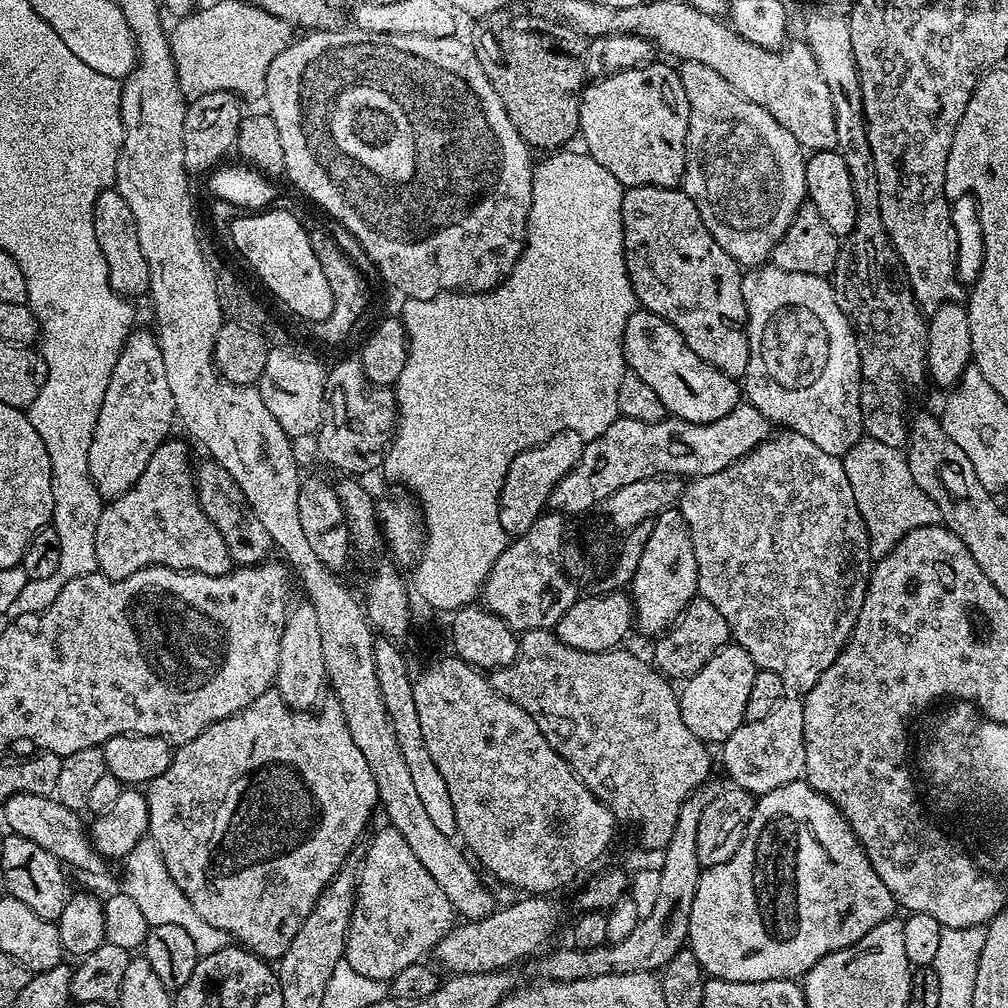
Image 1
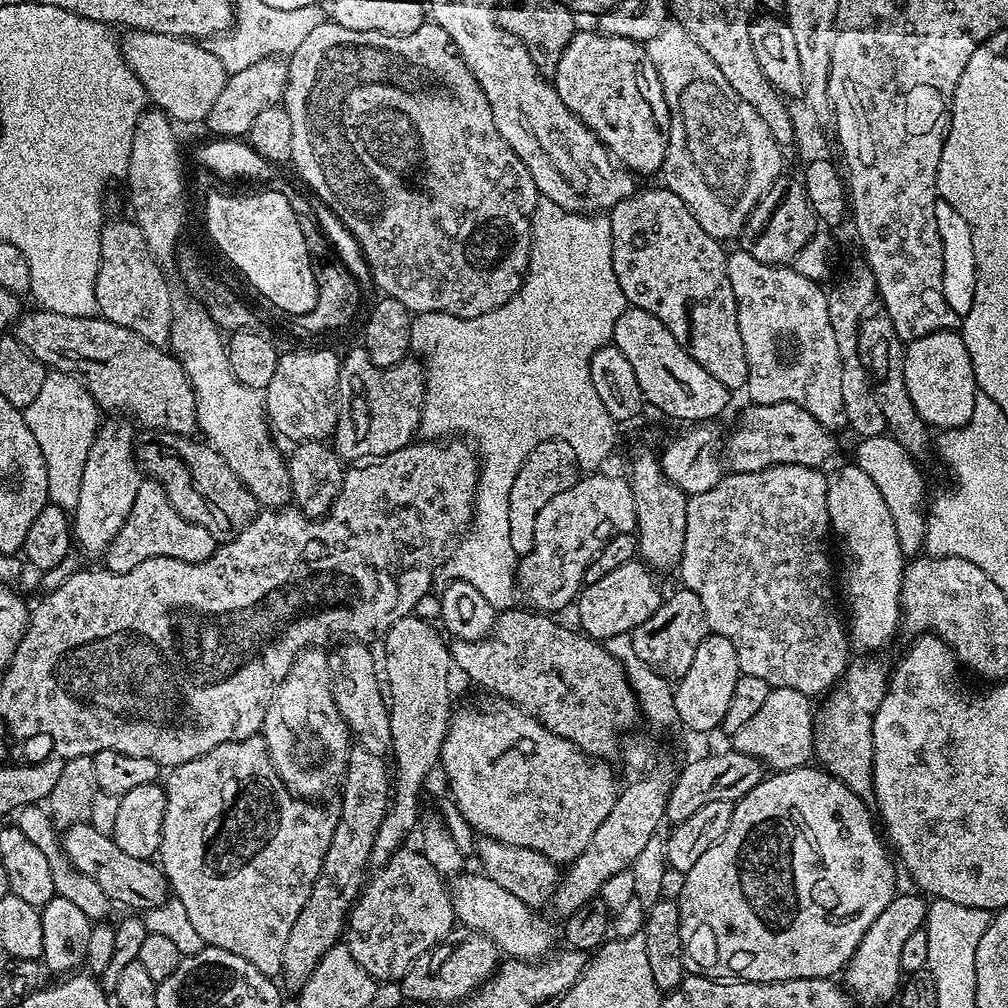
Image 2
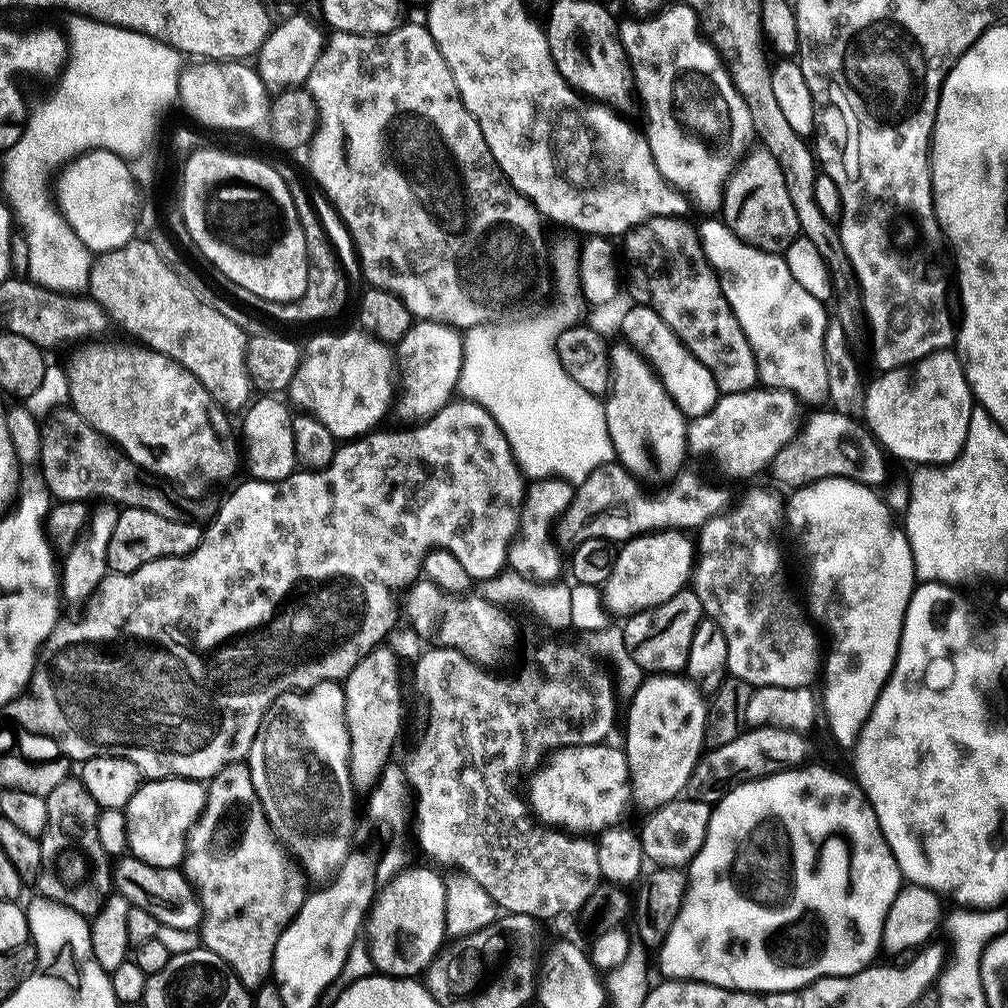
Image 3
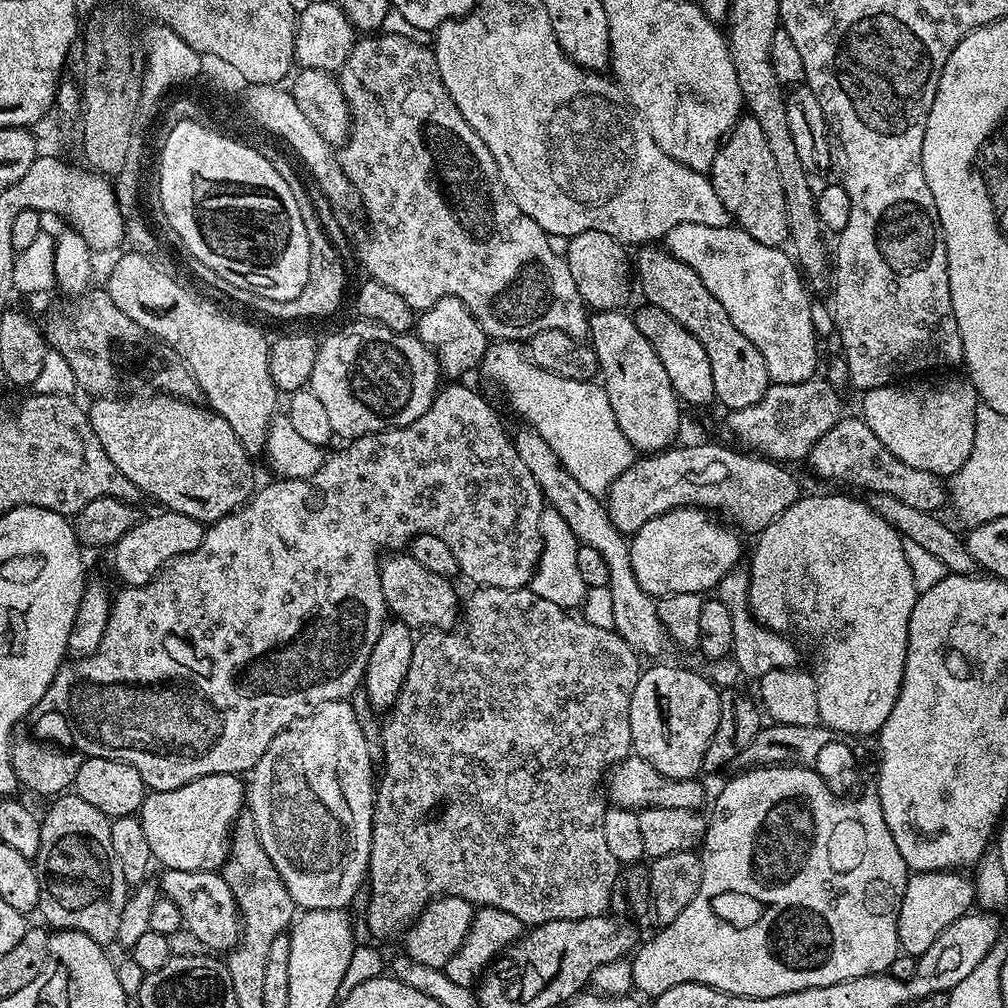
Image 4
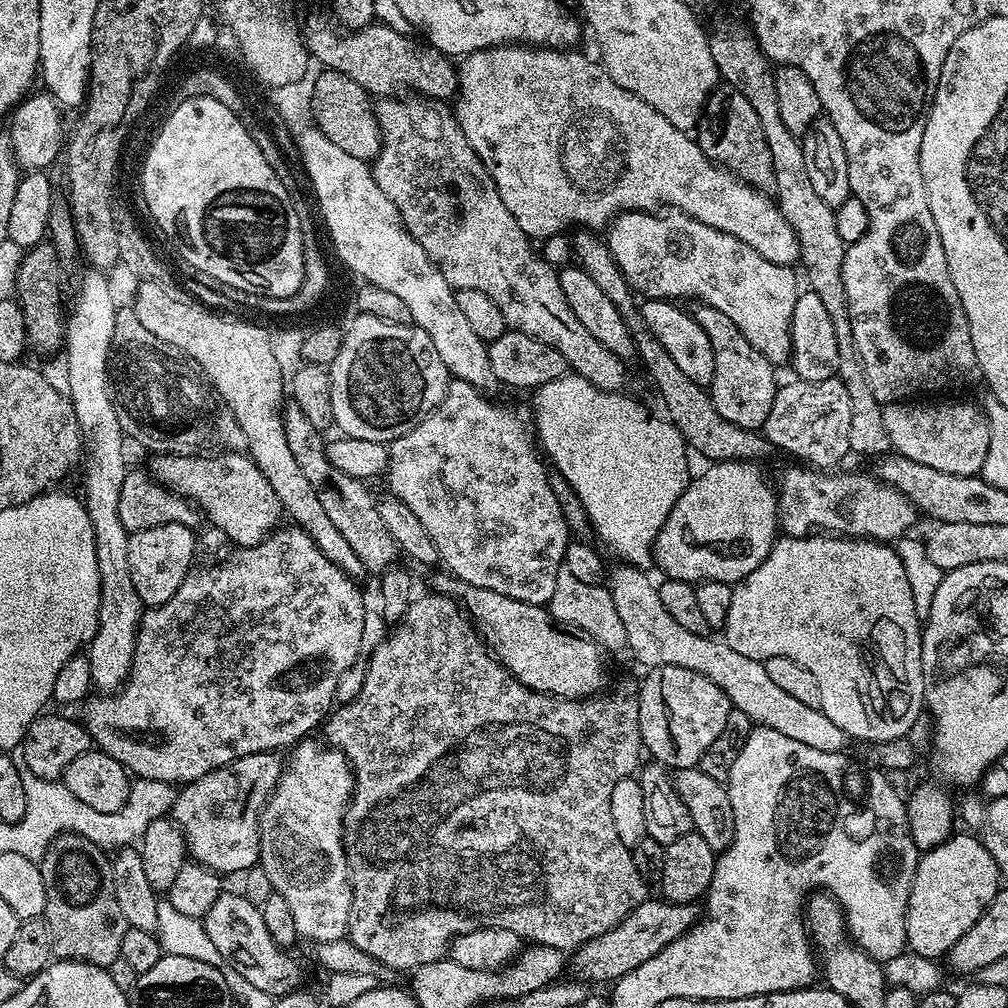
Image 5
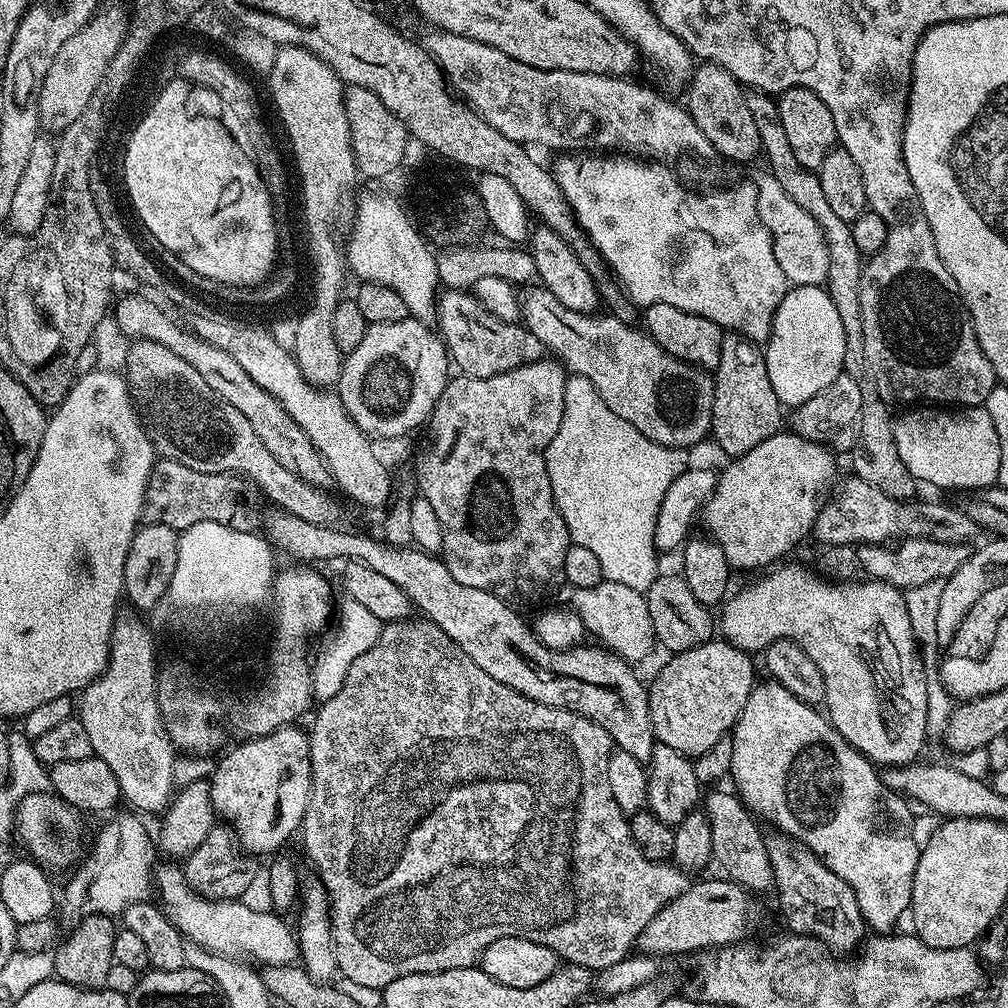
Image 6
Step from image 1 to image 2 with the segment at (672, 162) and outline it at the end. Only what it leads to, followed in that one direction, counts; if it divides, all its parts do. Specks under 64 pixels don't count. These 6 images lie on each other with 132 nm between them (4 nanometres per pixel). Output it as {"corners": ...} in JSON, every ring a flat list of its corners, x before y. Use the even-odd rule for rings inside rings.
{"corners":[[577,30,572,33,566,50,562,50,562,58,558,58,554,87,558,98,562,98,564,105,608,149,617,165,641,177,648,176,651,172,659,173,663,169,668,145,668,107,658,72,654,70,643,43,621,36,606,36,596,30]]}

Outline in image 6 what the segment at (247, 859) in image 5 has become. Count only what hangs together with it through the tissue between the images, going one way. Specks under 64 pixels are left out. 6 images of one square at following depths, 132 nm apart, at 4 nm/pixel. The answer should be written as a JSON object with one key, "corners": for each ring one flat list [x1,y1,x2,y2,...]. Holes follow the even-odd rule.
{"corners":[[300,726,279,728,265,736,245,739,237,748,229,747,219,757,216,771,210,777,212,811,219,819,220,816,224,819,221,821,231,825,240,843,253,857,261,858,267,852,279,853,283,849,280,847,295,832,297,835,301,831,312,793,312,758,308,737,309,733,305,729,303,732]]}

